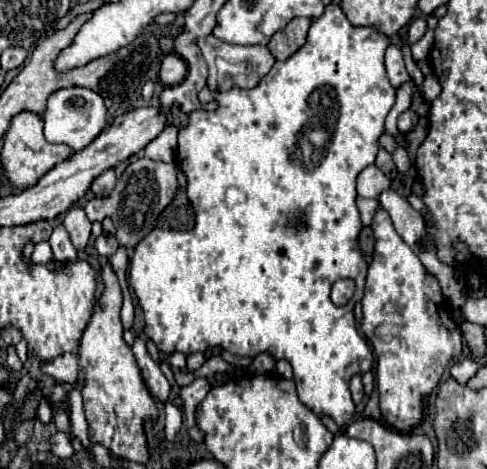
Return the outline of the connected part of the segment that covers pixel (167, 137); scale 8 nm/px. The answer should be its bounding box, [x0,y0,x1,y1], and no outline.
[146,126,178,162]

